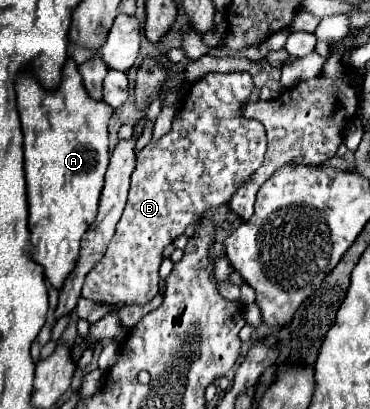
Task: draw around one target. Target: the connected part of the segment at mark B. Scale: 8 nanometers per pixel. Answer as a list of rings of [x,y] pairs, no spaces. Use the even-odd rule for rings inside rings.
[[[209,72],[191,86],[183,108],[173,120],[171,132],[167,132],[157,142],[150,142],[137,154],[125,212],[117,222],[117,230],[105,250],[105,256],[85,278],[85,298],[109,306],[147,304],[159,292],[159,266],[163,262],[163,250],[177,236],[181,236],[187,226],[201,220],[207,210],[229,202],[233,192],[237,192],[237,188],[245,184],[245,180],[249,180],[253,172],[257,172],[267,152],[267,136],[261,122],[243,116],[243,106],[249,100],[251,92],[253,78],[247,72]]]

